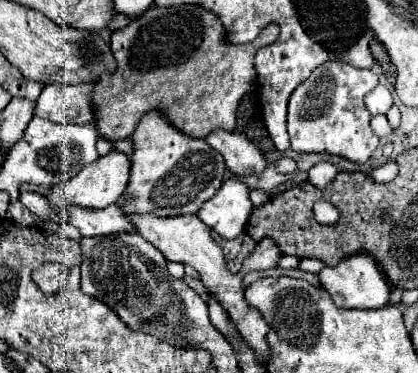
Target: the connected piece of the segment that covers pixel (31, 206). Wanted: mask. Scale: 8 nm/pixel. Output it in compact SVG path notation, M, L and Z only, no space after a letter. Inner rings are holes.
M22 193L20 203L38 217L48 217L48 199L38 193Z

